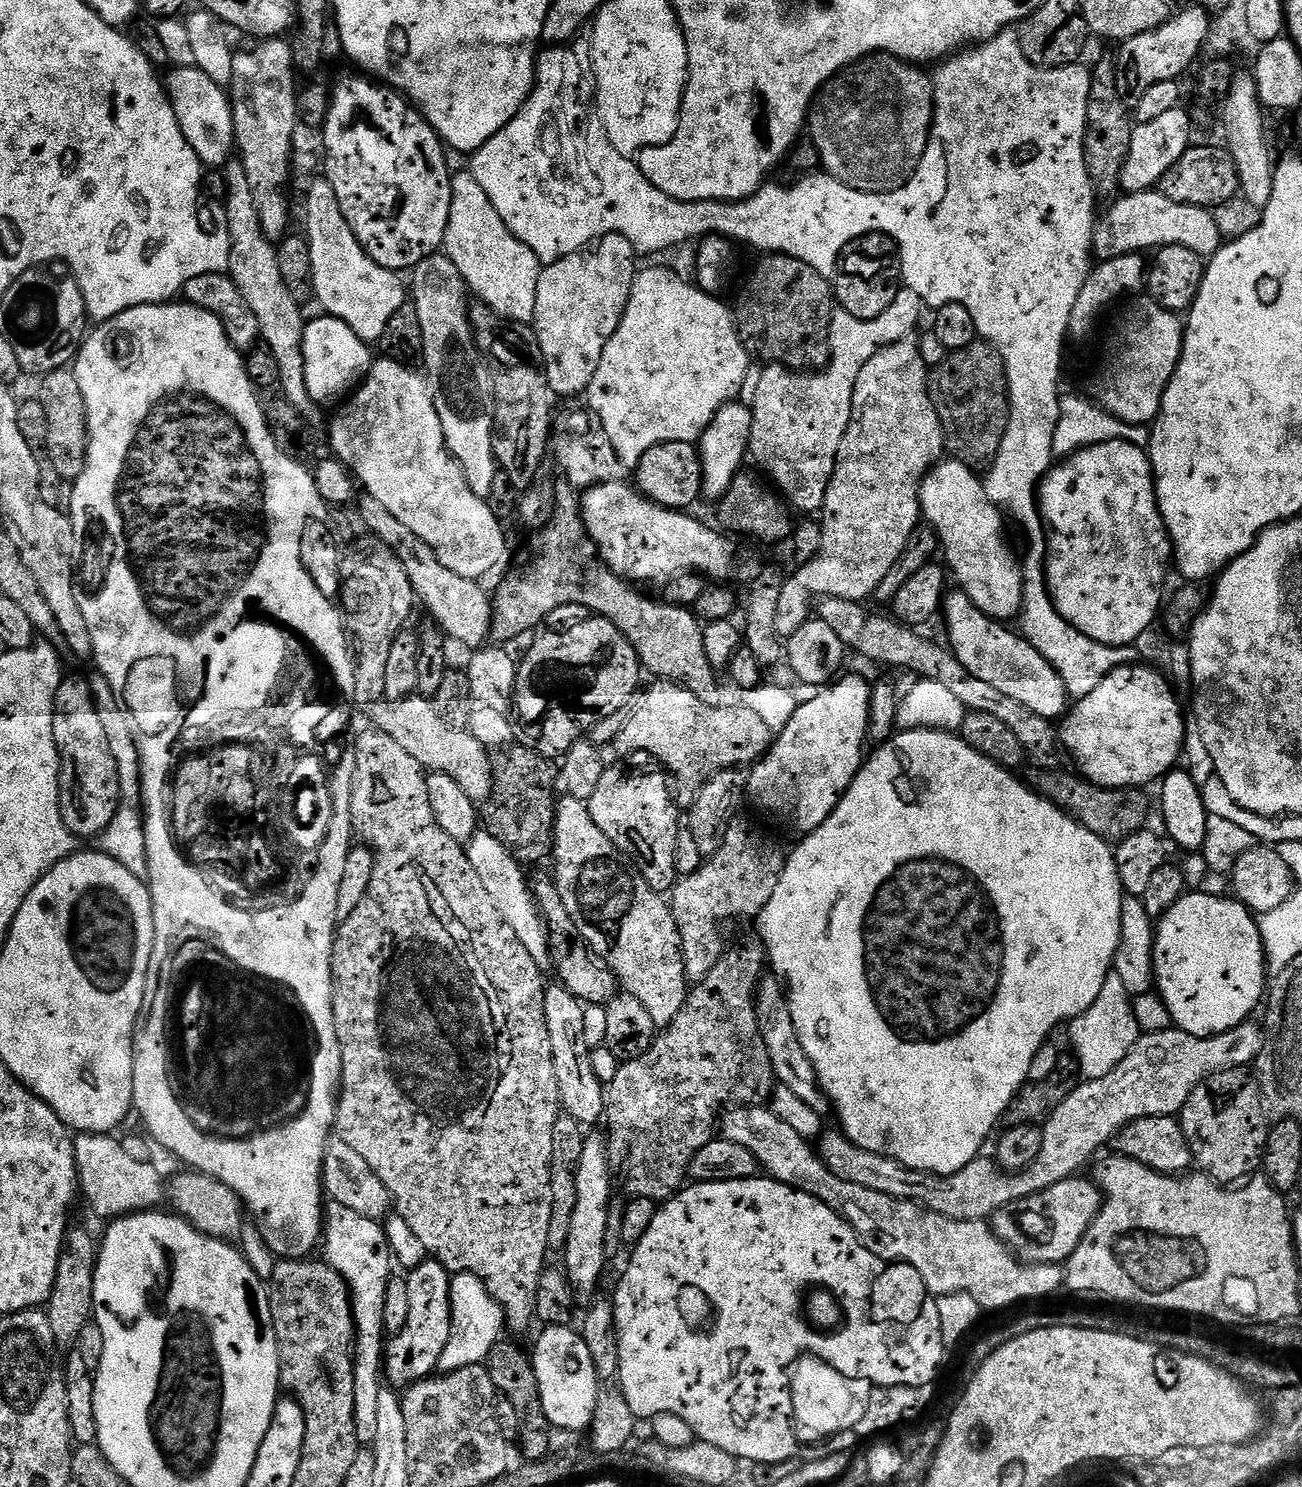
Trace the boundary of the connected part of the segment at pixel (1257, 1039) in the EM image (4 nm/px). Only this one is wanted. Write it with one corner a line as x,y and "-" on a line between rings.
1245,1022
1217,1036
1195,1036
1168,1026
1165,1032
1141,1035
1116,1069
1100,1080
1087,1080
1053,1110
1042,1124
1042,1150
1029,1168
1022,1172
1005,1172
995,1159
971,1160
962,1170
949,1176
919,1172
902,1166
894,1158
862,1150
843,1131
824,1130
818,1137
818,1154
822,1162
842,1182
890,1194
890,1198
909,1200
932,1212
955,1220
988,1220
1007,1204
1030,1198
1058,1182
1071,1180
1079,1168
1092,1160
1103,1144
1111,1145
1130,1122
1147,1116
1176,1116
1184,1108
1190,1094
1214,1074
1231,1068
1247,1069
1255,1065
1264,1045
1265,1029

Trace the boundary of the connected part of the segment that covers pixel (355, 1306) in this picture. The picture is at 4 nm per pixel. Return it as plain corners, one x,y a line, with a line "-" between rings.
332,1201
325,1205
322,1252
323,1248
325,1263
348,1284
356,1330
354,1426
361,1445
368,1446
378,1423
378,1394
382,1387
382,1361
386,1355
385,1294
393,1271
390,1248
408,1272
418,1267
428,1255
422,1242
415,1237
414,1230
406,1226
399,1214
391,1215
383,1226
379,1221

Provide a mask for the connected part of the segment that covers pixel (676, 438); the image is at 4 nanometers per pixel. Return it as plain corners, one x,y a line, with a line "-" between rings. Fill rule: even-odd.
668,272
636,279
624,318
610,342
606,342
602,362
598,362
598,370
588,387
586,399
592,407
591,415
600,420
620,462
629,470
635,469
646,450
654,450
654,446
666,442
696,444
714,416
739,397
736,395
748,380
750,353
740,338
733,309
692,284

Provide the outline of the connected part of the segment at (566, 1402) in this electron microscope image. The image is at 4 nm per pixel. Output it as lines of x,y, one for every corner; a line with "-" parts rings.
548,1326
536,1340
536,1349
531,1349
532,1365
538,1378
538,1390
542,1394
542,1410
553,1429
564,1432
580,1432
591,1429
594,1410
598,1402
598,1374
594,1370
594,1358
586,1350
586,1342
572,1326

